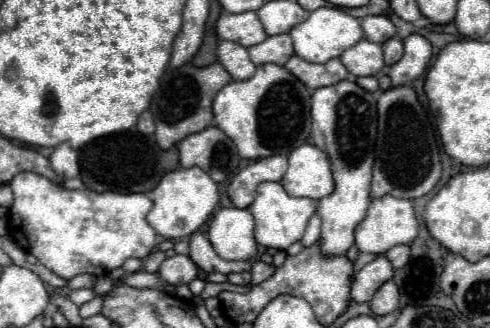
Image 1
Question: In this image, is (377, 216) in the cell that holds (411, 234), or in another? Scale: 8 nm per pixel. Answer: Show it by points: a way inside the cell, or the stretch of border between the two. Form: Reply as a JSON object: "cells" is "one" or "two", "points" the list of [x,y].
{"cells":"one","points":[[389,226]]}

